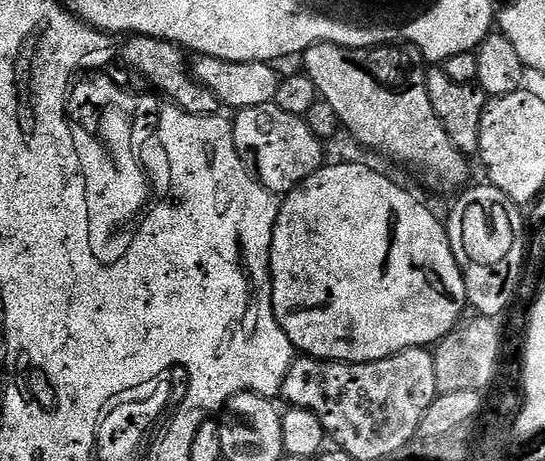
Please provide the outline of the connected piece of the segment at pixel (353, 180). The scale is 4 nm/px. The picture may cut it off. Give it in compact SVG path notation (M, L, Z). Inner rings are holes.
M332 163L322 165L312 175L307 175L291 191L279 200L280 212L275 212L270 227L272 244L268 247L268 271L272 274L272 292L268 299L272 302L272 315L277 327L281 327L297 352L313 359L326 359L333 363L369 363L393 355L407 347L428 347L440 342L441 337L450 333L460 315L460 302L466 299L466 280L460 274L460 266L448 248L448 233L440 223L408 191L403 191L396 183L391 183L384 175L379 175L364 163Z

